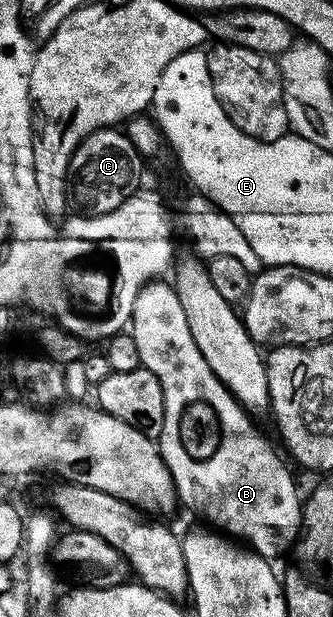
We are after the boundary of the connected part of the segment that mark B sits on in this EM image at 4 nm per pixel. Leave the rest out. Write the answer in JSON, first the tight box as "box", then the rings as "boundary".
{"box":[128,282,303,558],"boundary":[[[162,282],[144,284],[133,293],[128,308],[128,331],[136,342],[141,367],[152,370],[162,387],[164,414],[157,433],[158,440],[156,436],[156,447],[174,479],[177,499],[181,503],[183,500],[204,519],[211,520],[215,529],[225,530],[231,537],[239,536],[240,539],[247,540],[250,543],[247,545],[259,556],[274,558],[277,552],[284,551],[286,547],[287,551],[300,535],[303,501],[300,496],[298,500],[298,488],[294,485],[289,470],[282,465],[281,458],[254,429],[255,421],[212,374],[208,362],[204,362],[192,338],[192,330],[188,326],[184,306],[180,306],[178,293],[169,283],[158,283]]]}

